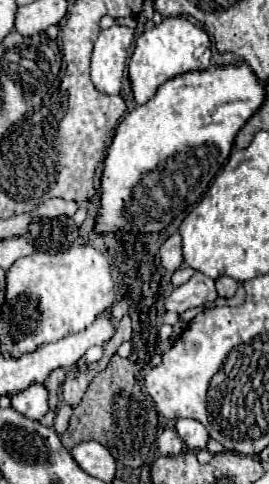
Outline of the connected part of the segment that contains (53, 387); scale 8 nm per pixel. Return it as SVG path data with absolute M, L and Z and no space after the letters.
M67 367L56 368L56 370L44 380L44 384L46 384L48 392L50 392L50 410L56 410L56 406L58 406L58 394L60 394L60 387L68 371L69 368Z

